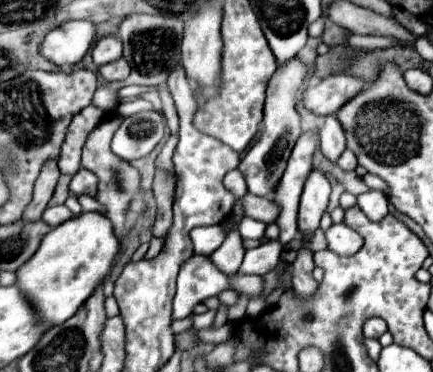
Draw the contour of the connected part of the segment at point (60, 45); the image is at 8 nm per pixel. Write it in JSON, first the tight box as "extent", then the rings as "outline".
{"extent":[41,21,97,65],"outline":[[[69,21],[47,33],[41,55],[55,65],[75,65],[95,43],[97,25],[91,21]]]}

